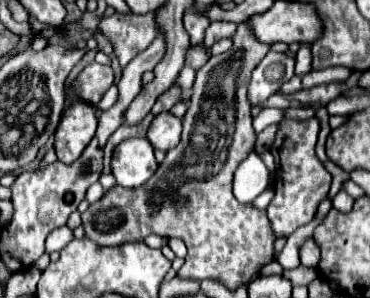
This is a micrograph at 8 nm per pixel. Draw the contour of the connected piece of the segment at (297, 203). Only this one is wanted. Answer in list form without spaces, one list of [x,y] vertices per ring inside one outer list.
[[[316,118],[302,122],[282,120],[276,140],[270,148],[276,160],[276,180],[274,180],[274,200],[270,202],[266,211],[276,237],[288,237],[298,227],[310,222],[318,210],[318,204],[328,196],[330,172],[322,166],[322,162],[316,158],[314,152],[318,128],[320,126]]]

